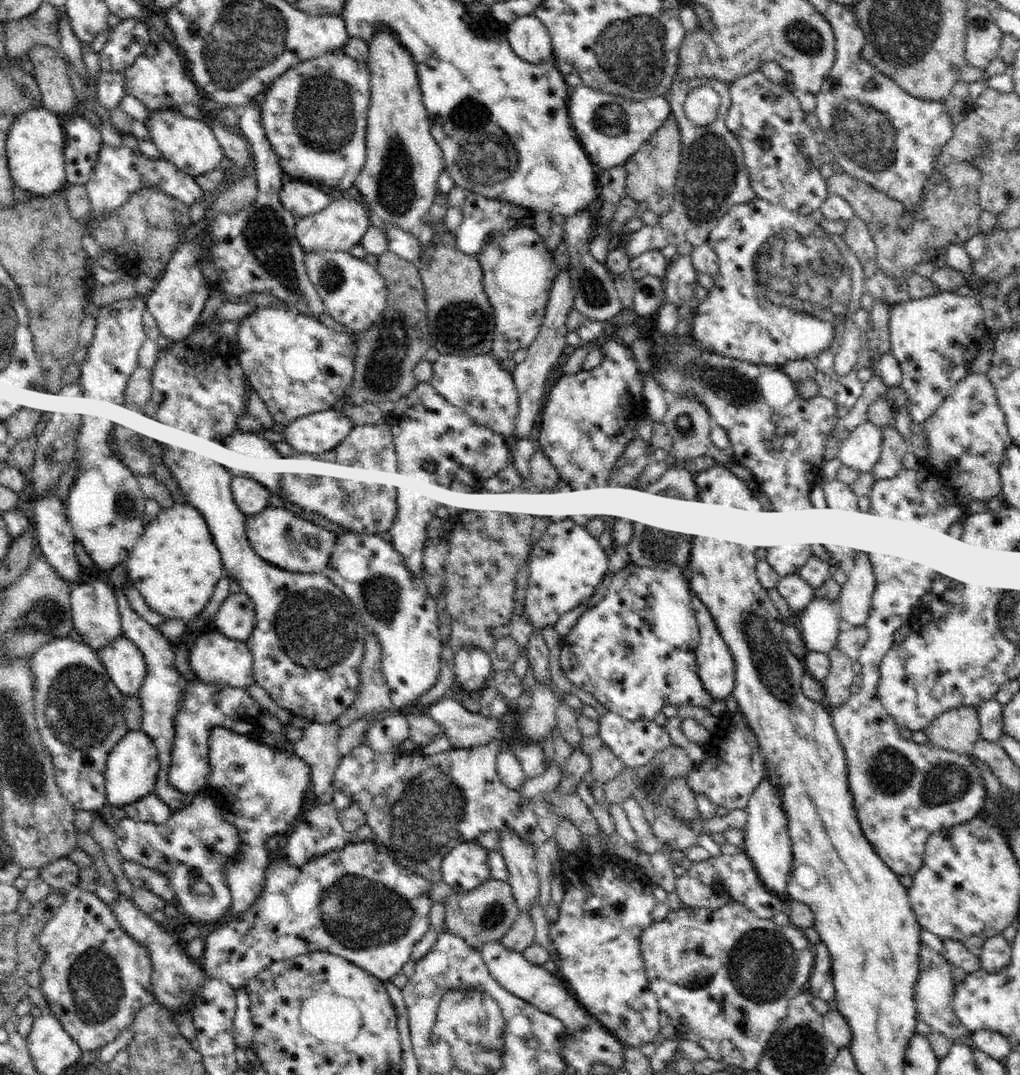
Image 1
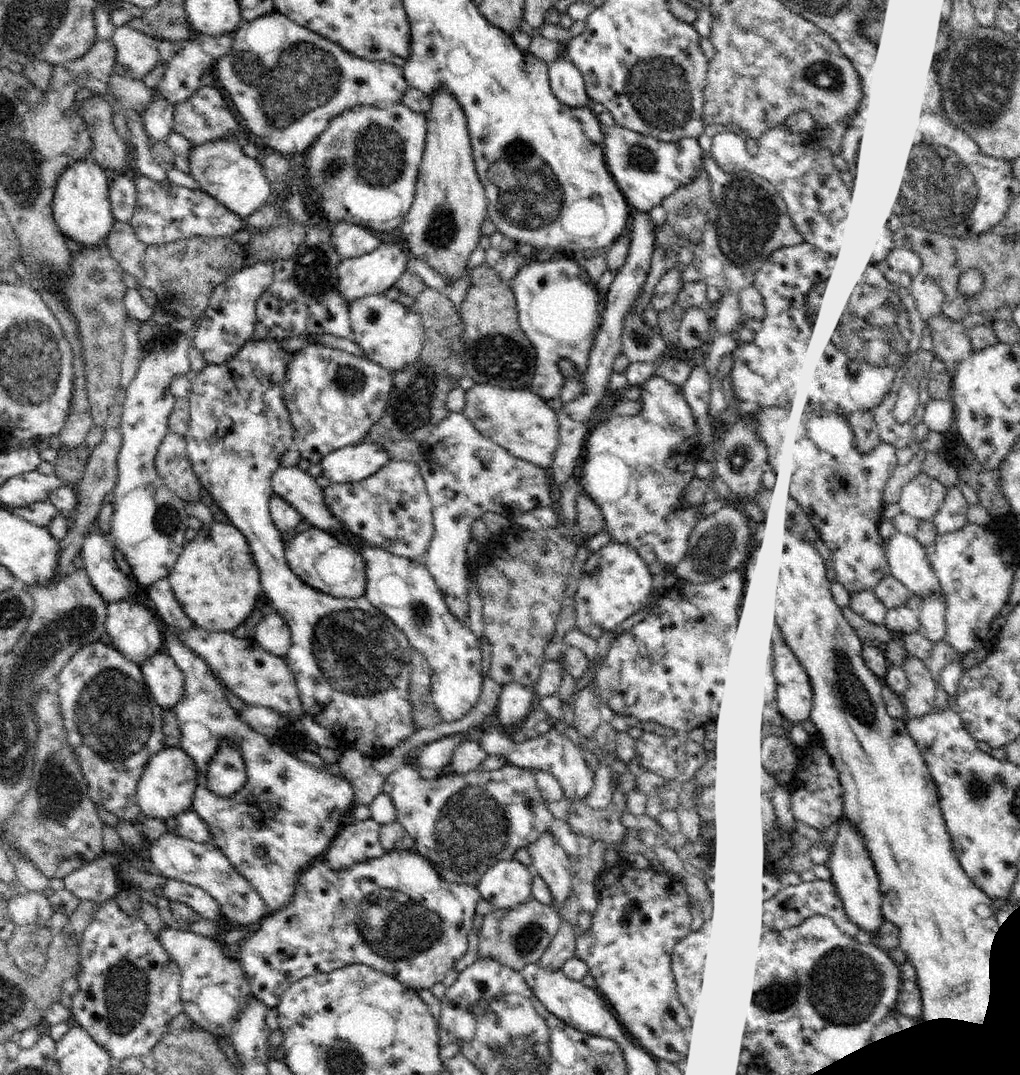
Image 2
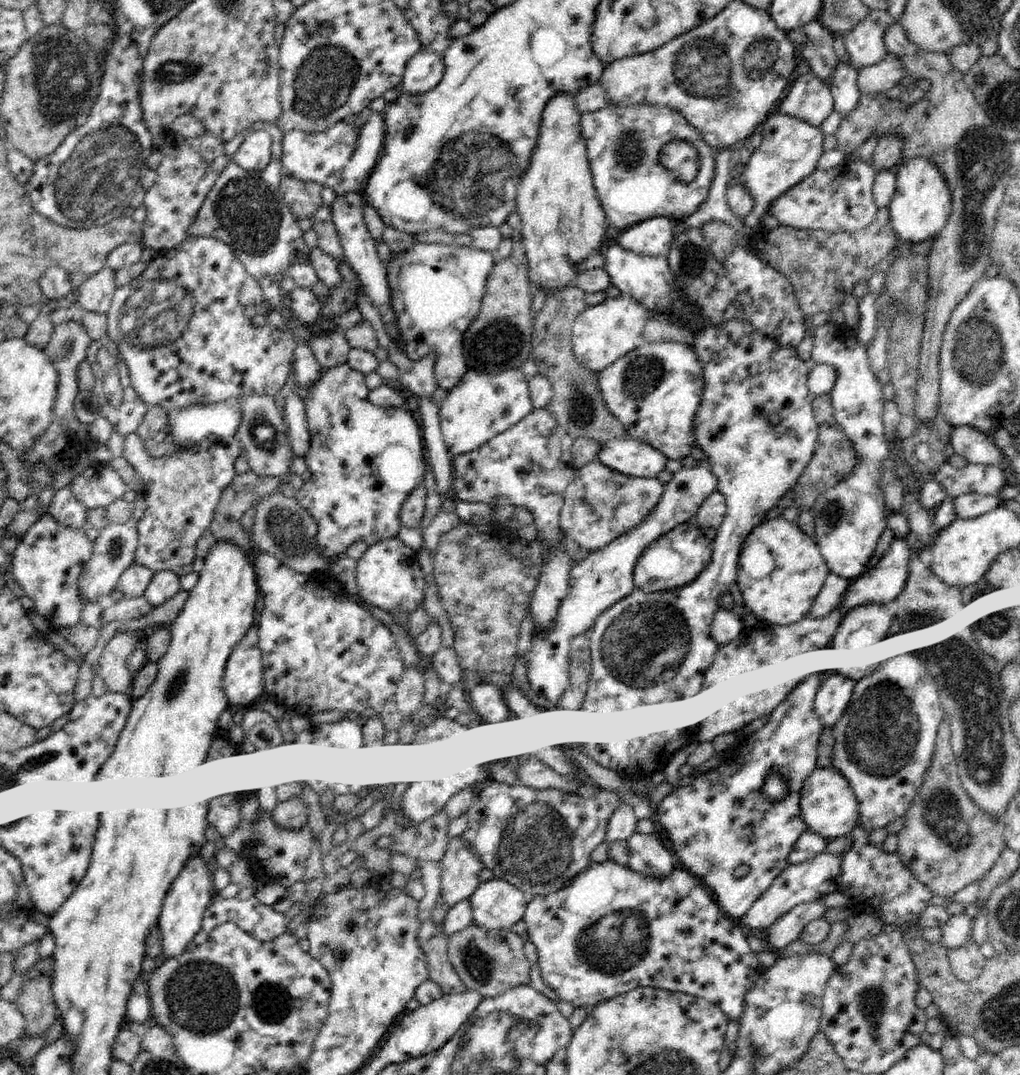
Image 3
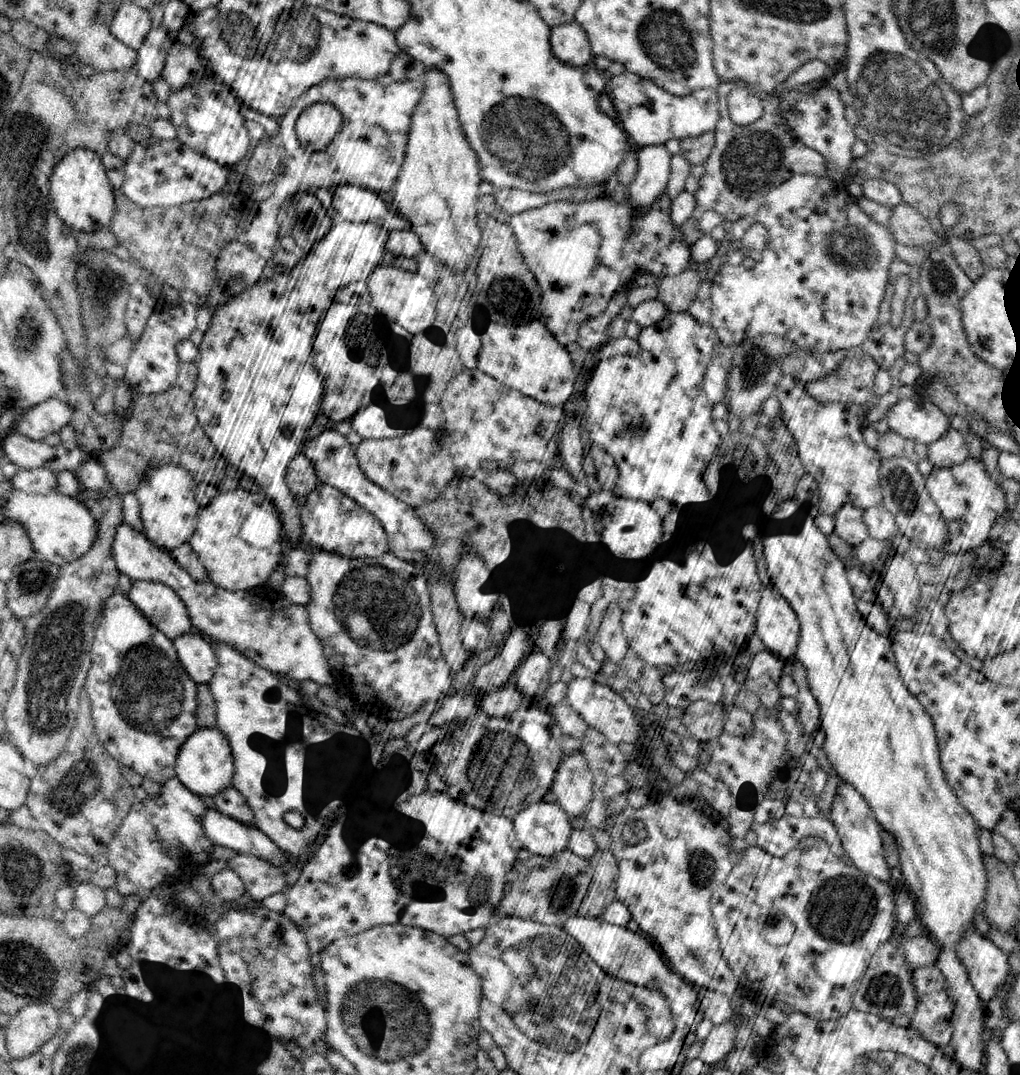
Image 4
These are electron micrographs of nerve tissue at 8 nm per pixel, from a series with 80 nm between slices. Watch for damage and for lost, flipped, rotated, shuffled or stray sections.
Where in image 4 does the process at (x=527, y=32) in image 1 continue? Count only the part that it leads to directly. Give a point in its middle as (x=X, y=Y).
(x=571, y=45)

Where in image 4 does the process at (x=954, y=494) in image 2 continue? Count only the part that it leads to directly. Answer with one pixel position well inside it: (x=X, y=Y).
(x=949, y=452)

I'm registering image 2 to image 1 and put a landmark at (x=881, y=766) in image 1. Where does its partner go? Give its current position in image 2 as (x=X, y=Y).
(x=962, y=784)

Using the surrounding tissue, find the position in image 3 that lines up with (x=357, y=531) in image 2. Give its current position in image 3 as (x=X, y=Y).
(x=639, y=525)

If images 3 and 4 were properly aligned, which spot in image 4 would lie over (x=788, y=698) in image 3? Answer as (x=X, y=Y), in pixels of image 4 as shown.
(x=239, y=647)

